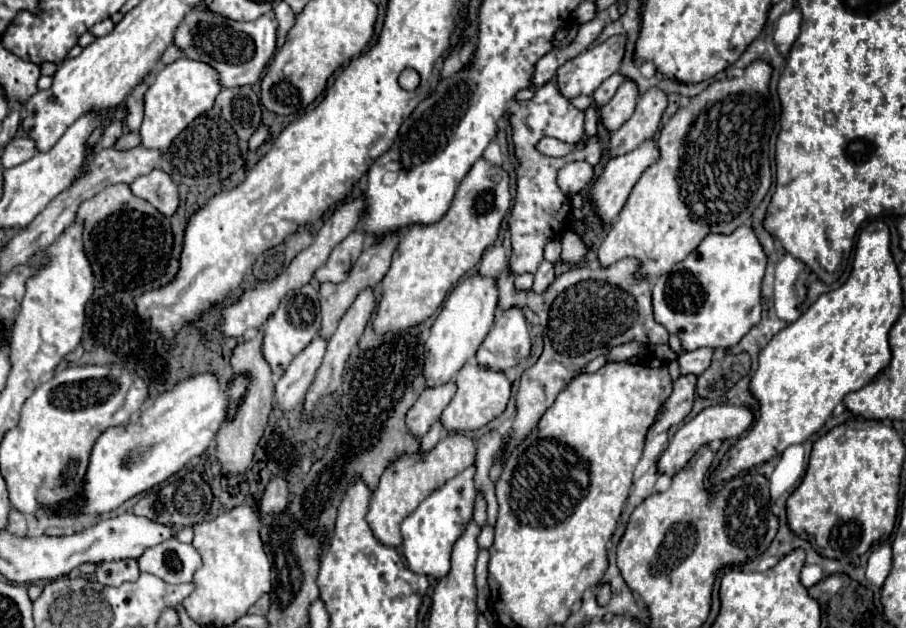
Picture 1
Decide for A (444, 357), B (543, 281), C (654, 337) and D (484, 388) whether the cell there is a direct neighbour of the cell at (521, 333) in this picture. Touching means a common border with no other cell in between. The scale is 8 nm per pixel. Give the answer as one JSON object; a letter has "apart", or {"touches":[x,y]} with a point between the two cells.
{"A":{"touches":[486,335]},"B":"apart","C":{"touches":[510,307]},"D":{"touches":[488,367]}}

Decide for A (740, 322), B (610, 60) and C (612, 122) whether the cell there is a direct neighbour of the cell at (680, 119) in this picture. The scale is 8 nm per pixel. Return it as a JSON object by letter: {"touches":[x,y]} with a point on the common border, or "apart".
{"A":{"touches":[698,245]},"B":"apart","C":"apart"}

